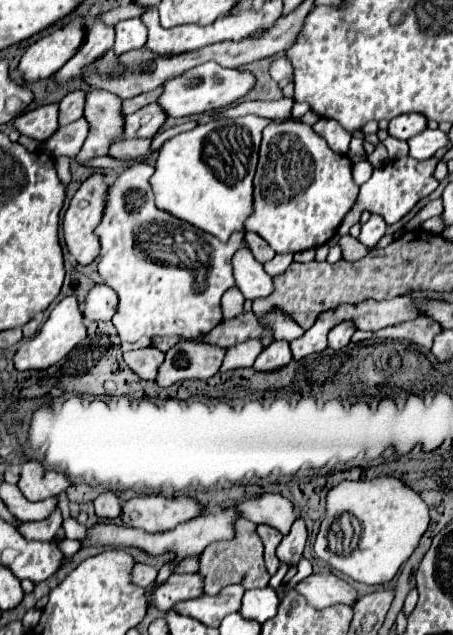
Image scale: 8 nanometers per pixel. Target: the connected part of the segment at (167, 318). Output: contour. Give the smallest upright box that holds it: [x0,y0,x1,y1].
[96,164,242,342]

